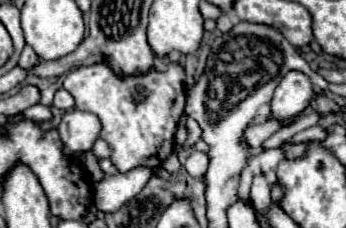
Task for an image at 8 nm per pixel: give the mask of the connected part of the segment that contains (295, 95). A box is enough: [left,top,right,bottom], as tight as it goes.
[272,70,314,118]

